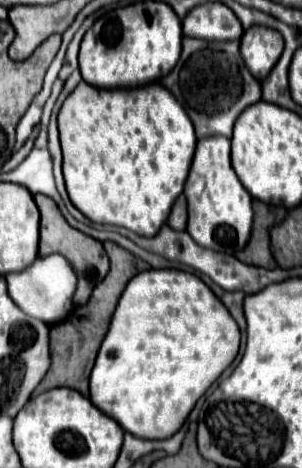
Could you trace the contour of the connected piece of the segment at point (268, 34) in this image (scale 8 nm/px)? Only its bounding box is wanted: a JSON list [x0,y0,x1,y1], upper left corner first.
[240,27,282,81]

